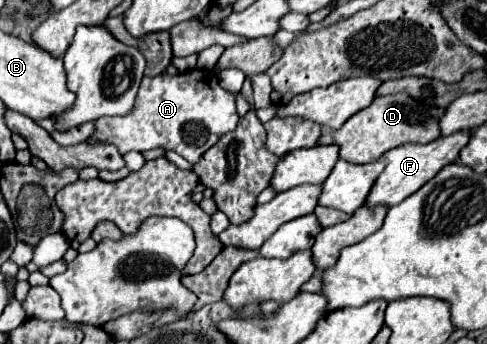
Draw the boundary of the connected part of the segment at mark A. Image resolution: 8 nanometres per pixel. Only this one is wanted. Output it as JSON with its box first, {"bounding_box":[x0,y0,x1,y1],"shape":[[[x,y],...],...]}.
{"bounding_box":[88,70,238,164],"shape":[[[192,70],[176,76],[164,72],[154,78],[144,78],[132,114],[124,118],[96,120],[88,144],[114,144],[120,154],[164,148],[174,150],[190,164],[196,164],[200,156],[220,140],[222,134],[236,128],[238,114],[234,98],[236,94],[220,88],[216,72],[212,70]]]}

